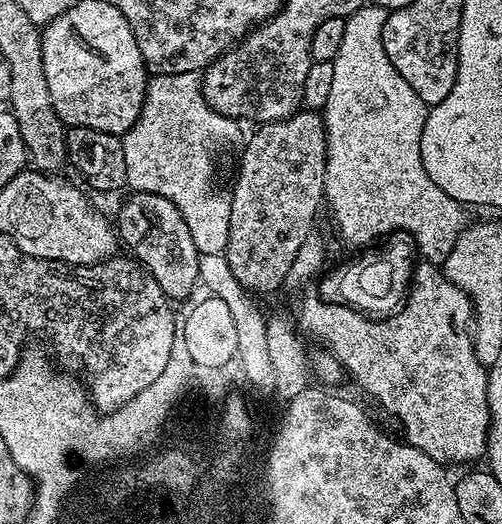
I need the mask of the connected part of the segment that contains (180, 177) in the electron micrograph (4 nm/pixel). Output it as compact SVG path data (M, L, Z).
M195 73L154 75L147 84L146 100L133 128L122 135L125 148L127 186L136 193L165 196L189 224L199 254L222 254L226 251L231 214L230 197L213 192L211 180L215 172L215 152L235 132L236 123L210 106L203 94L202 77Z

